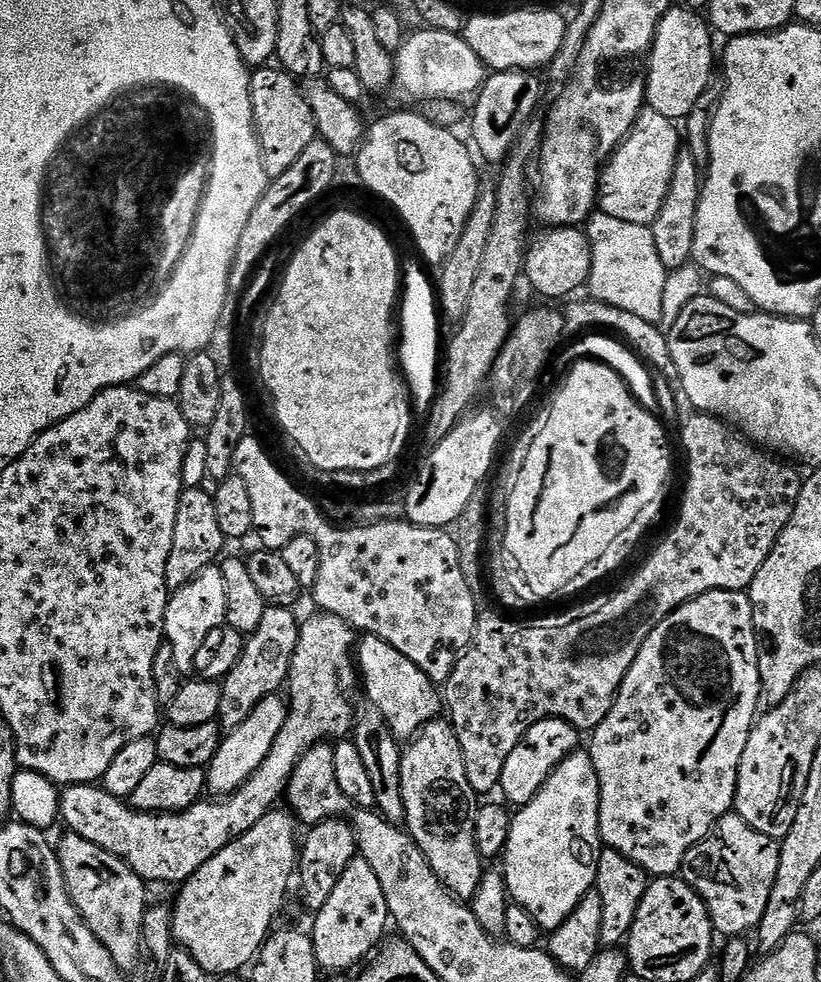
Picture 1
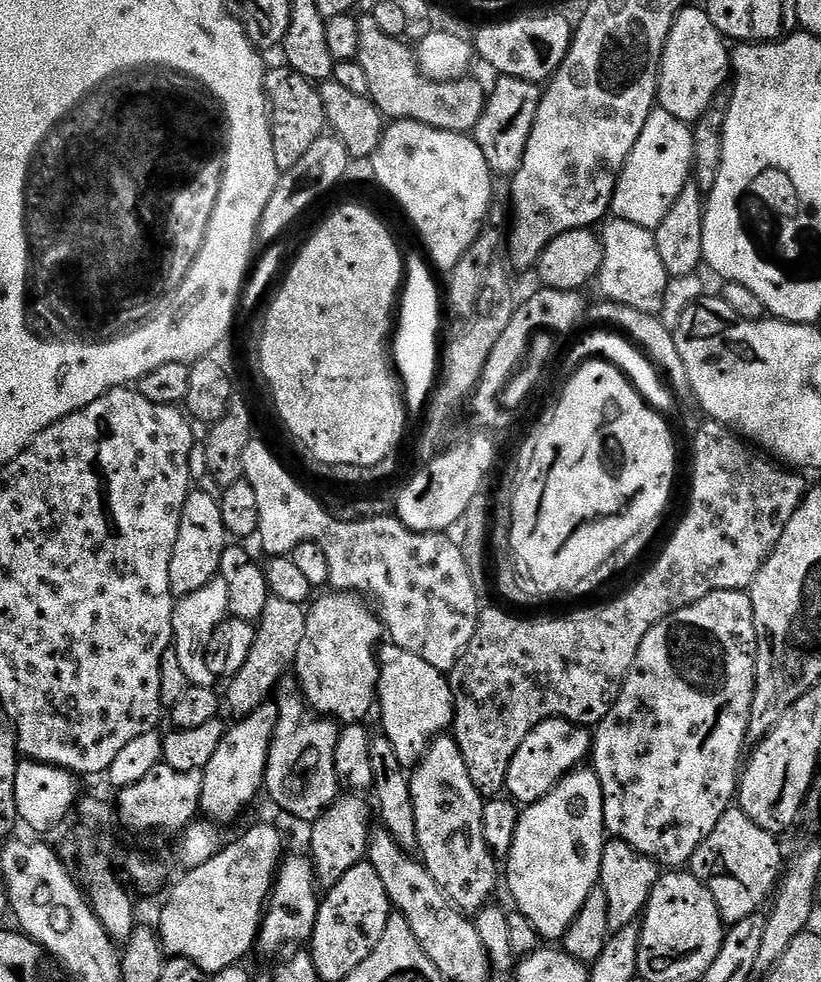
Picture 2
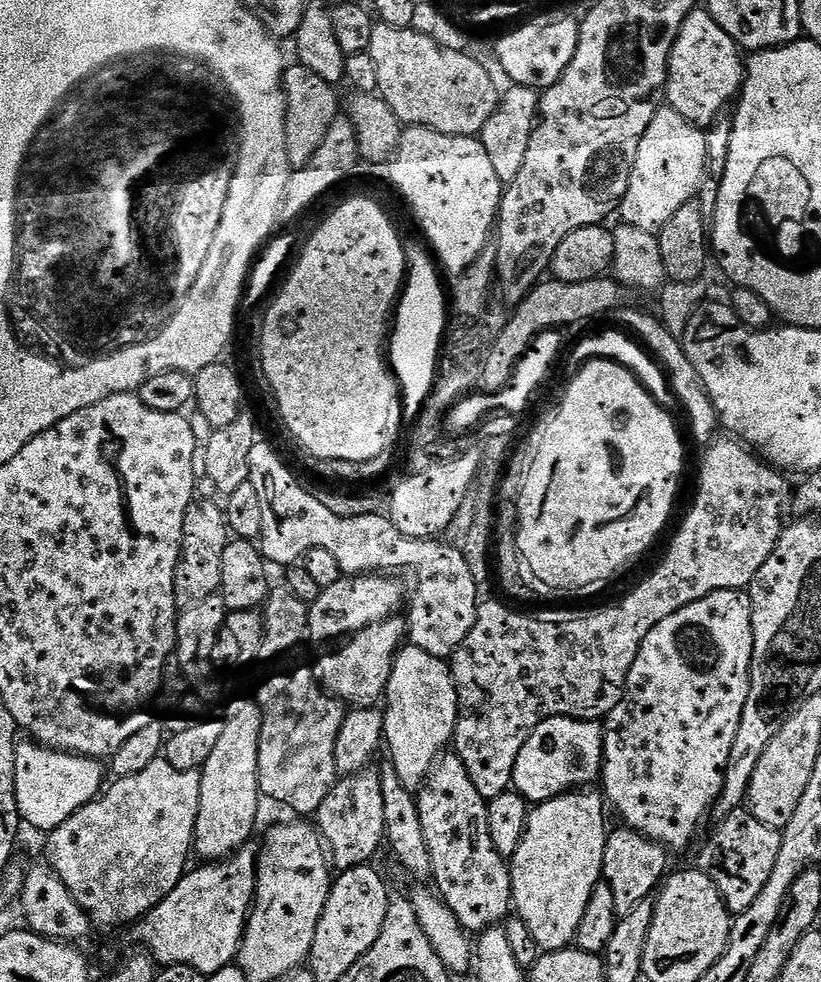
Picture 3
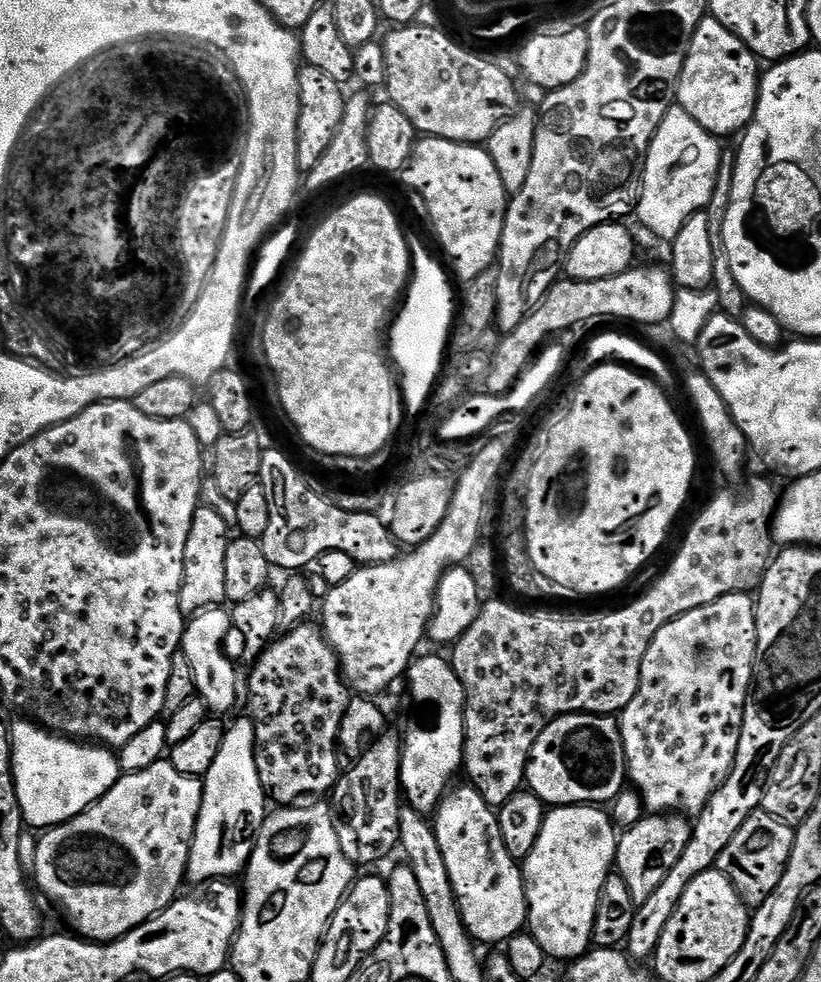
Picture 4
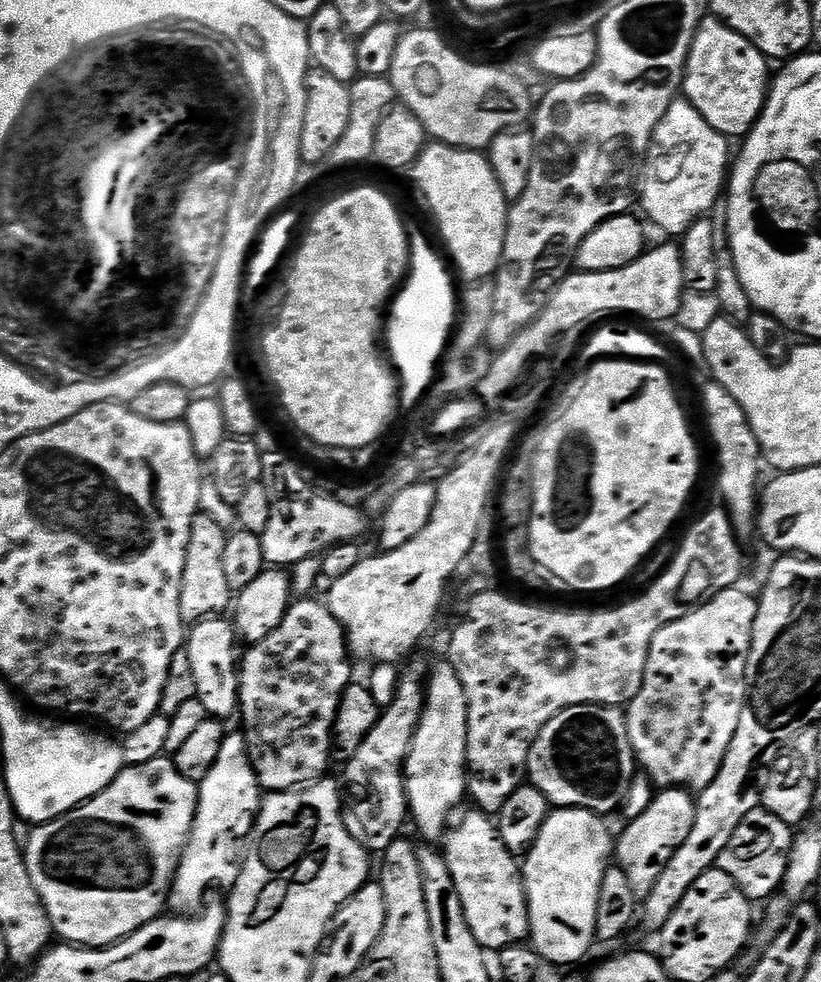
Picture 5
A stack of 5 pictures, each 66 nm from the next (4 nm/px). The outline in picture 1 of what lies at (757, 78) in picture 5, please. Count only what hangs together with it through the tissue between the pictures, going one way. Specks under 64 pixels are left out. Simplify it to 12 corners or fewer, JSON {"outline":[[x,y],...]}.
{"outline":[[669,8],[648,58],[646,104],[683,121],[714,82],[699,12]]}

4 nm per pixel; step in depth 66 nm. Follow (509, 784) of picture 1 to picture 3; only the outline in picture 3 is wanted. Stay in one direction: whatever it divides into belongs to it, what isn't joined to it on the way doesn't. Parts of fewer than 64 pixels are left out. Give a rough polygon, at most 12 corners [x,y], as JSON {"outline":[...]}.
{"outline":[[555,716],[530,734],[512,788],[529,805],[604,771],[604,725]]}

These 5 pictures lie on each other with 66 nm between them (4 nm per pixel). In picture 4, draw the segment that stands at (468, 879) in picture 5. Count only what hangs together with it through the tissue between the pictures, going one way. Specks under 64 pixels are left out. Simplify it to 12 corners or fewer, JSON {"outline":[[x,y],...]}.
{"outline":[[467,782],[434,813],[462,922],[525,931],[528,889],[497,813]]}

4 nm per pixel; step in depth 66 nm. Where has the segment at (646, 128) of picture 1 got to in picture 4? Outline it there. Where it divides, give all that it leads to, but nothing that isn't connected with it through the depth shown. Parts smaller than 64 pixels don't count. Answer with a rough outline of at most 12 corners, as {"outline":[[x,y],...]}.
{"outline":[[669,107],[634,216],[671,242],[713,203],[721,141]]}

